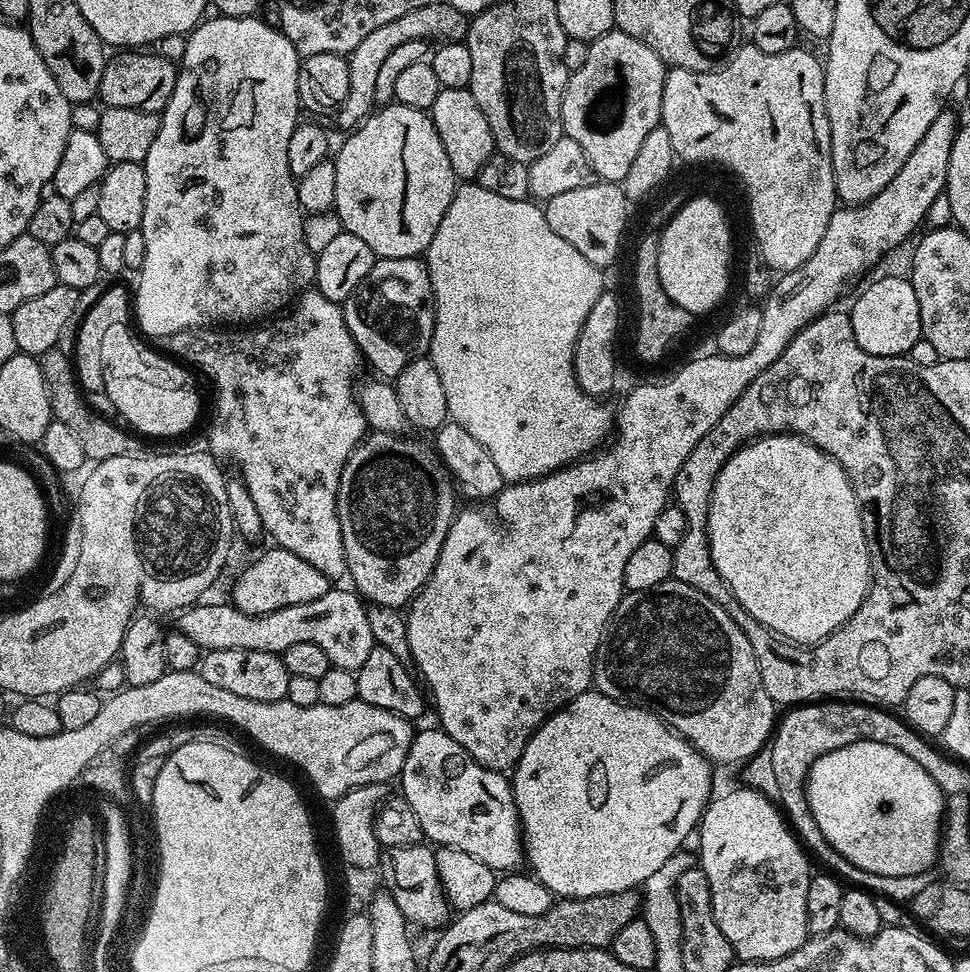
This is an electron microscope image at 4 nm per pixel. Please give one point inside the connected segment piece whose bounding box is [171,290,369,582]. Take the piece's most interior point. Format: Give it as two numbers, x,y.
287,413

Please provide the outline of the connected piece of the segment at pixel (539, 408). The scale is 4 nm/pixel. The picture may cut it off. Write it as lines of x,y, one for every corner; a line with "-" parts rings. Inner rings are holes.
464,182
457,187
450,202
450,210
446,210
446,218
442,218
442,226
438,226
438,234
434,234
430,242
426,263
436,303
430,358
434,362
434,370
438,370
438,378
442,378
442,387
446,389
449,417
458,422
458,426
464,427
477,442
482,442
482,447
489,452
490,458
494,458
504,481
537,480
539,476
567,468
569,464
574,464
597,451
613,435
614,412
604,405
603,399
588,396
580,389
572,359
580,331
586,322
586,314
590,314
590,306
594,306
601,292
605,291
605,273
586,262
586,258
582,258
582,254
578,254
578,250
574,250
570,242
566,242
559,234
554,234
554,230
550,230
550,222
546,222
544,209
539,203
531,199
501,198
478,182

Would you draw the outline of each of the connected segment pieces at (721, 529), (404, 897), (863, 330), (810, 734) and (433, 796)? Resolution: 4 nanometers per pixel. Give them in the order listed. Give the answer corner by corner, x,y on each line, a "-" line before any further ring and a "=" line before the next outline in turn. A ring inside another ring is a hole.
773,434
759,437
752,443
745,444
743,448
739,448
722,465
720,473
716,476
708,507
708,545
714,566
724,579
724,583
732,591
733,598
742,605
746,614
750,614
750,618
762,622
762,626
766,626
785,642
801,646
819,644
821,640
826,639
834,630
841,628
852,617
854,610
858,610
858,606
862,606
862,602
868,596
869,588
872,587
870,536
864,530
864,513
860,510
860,503
856,497
852,480
835,458
808,440
803,440
800,436
=
427,843
384,848
380,854
379,872
384,879
383,887
394,898
394,902
398,902
398,910
402,910
409,925
421,924
424,928
439,929
449,919
450,905
444,899
444,891
438,878
436,854
=
884,276
876,280
850,307
854,338
866,354
902,356
922,339
919,306
914,286
904,276
=
809,702
789,707
785,712
788,713
779,717
770,740
772,753
768,756
768,764
772,767
772,780
780,791
779,807
788,823
813,824
806,791
808,772
822,754
830,754
830,750
842,750
842,746
850,746
852,732
848,732
848,740
832,740
832,702
=
433,726
425,732
417,731
413,735
408,757
398,777
399,784
404,800
410,802
414,814
418,814
418,822
425,837
433,845
466,850
466,854
474,854
474,858
486,862
486,866
500,874
508,874
521,867
525,855
520,815
516,809
509,777
474,762
474,758
470,758
470,754
466,754
466,750
439,727

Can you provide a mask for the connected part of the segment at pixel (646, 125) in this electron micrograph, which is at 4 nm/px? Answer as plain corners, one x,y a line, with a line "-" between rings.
613,30
589,43
582,70
569,75
562,98
564,135
574,138
574,142
582,146
586,158
590,158
593,173
601,181
623,182
626,170
630,170
630,165
634,163
634,158
650,130
661,127
665,71
665,64
660,61
658,54
654,54
654,50
650,50
650,46
646,46
638,38
630,38
630,34

